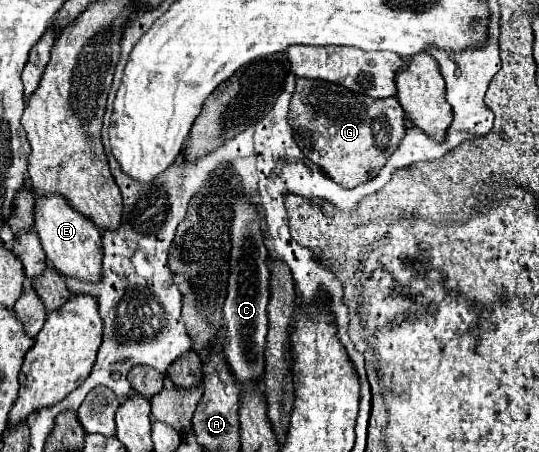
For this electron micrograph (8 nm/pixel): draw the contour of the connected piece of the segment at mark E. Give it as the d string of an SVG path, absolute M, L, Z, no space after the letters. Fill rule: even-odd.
M47 193L47 195L37 197L35 231L41 239L49 265L53 265L61 275L77 277L83 281L99 281L101 257L103 257L99 229L91 223L91 219L87 219L85 215L75 211L63 195Z

